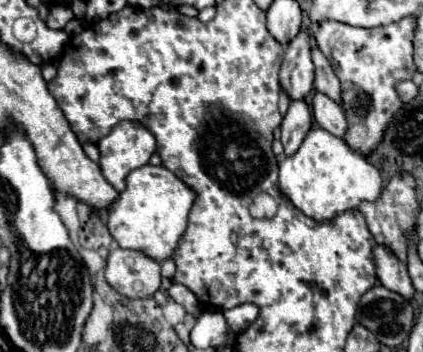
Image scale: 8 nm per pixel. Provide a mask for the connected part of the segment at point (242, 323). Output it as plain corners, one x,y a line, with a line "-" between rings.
244,303
244,305
238,305
238,307
234,307
234,309
222,311
222,315
226,317
230,329
238,335
238,333
246,331
246,327
258,317
258,309
256,309
256,305
252,305
252,303

